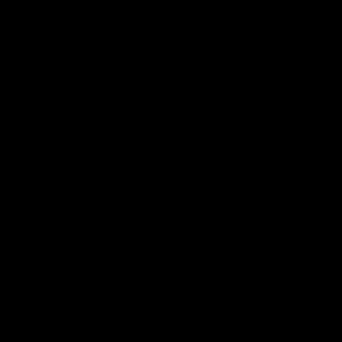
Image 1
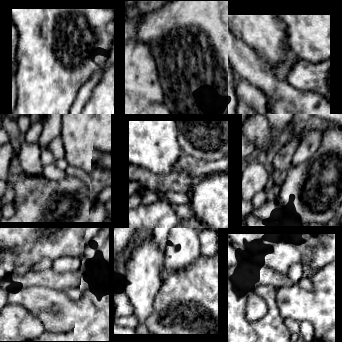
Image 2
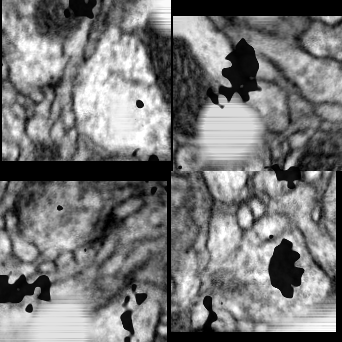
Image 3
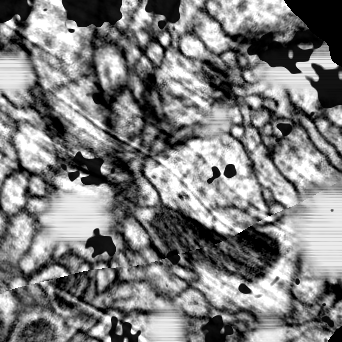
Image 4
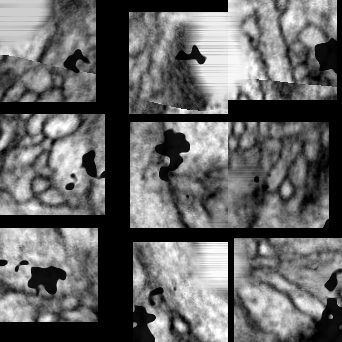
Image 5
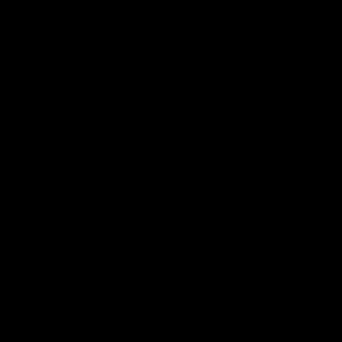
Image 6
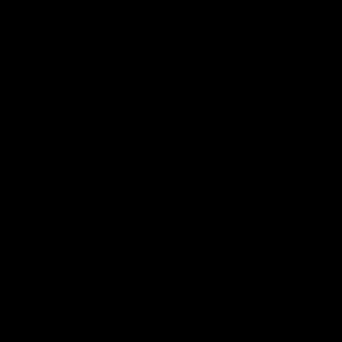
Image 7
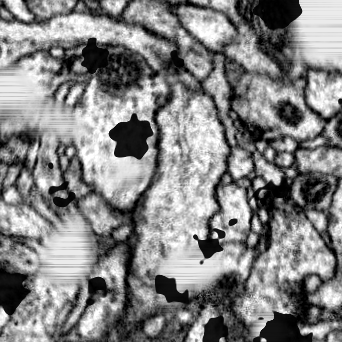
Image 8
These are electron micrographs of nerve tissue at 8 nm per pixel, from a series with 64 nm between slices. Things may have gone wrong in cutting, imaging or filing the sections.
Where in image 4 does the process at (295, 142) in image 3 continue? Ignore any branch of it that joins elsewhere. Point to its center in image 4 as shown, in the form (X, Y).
(105, 278)

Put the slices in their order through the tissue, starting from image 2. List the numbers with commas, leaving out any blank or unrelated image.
2, 3, 4, 5, 8

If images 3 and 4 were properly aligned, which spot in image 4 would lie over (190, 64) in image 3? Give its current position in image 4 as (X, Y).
(227, 269)

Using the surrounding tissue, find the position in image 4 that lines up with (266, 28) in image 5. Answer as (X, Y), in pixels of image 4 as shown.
(276, 187)

